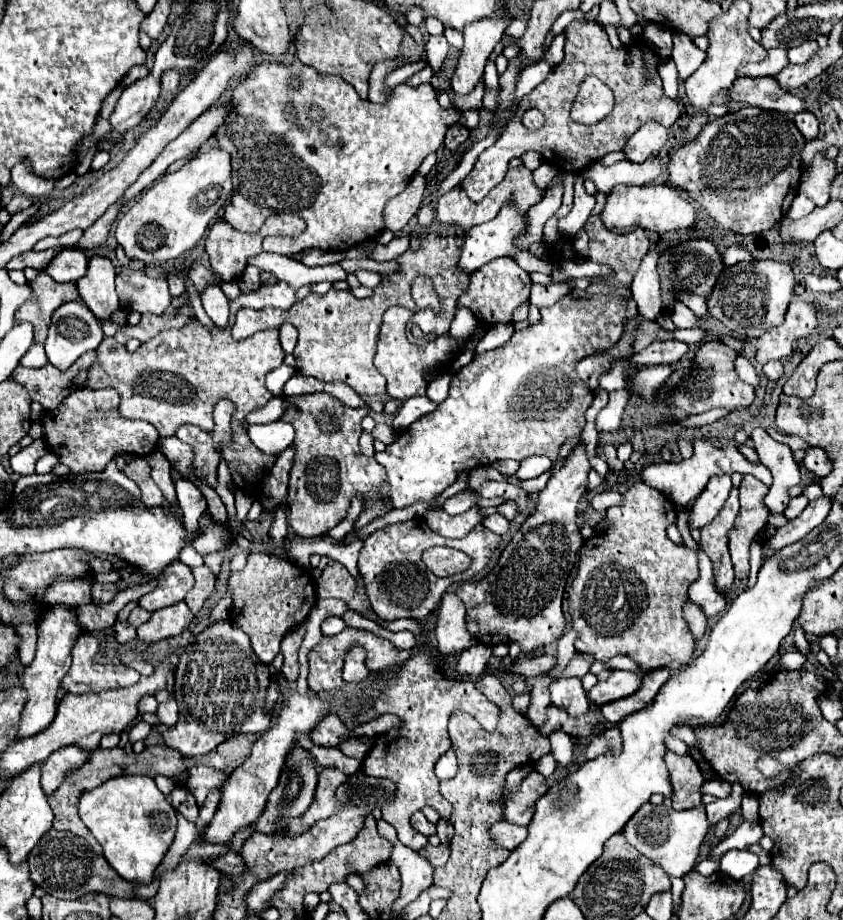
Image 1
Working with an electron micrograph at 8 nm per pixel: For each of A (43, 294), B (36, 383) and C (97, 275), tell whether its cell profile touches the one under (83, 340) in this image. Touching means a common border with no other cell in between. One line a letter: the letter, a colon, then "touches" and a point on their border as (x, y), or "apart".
A: touches (56, 309)
B: touches (72, 363)
C: touches (90, 310)

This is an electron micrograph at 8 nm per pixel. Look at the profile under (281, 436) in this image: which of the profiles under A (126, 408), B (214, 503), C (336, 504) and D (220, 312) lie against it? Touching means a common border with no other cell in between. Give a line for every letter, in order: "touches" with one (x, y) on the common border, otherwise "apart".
A: touches (261, 452)
B: apart
C: touches (293, 429)
D: apart

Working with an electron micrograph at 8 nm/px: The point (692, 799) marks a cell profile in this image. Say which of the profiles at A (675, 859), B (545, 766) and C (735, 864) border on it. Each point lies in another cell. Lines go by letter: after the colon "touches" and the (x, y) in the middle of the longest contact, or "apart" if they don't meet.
A: touches (688, 808)
B: apart
C: apart

